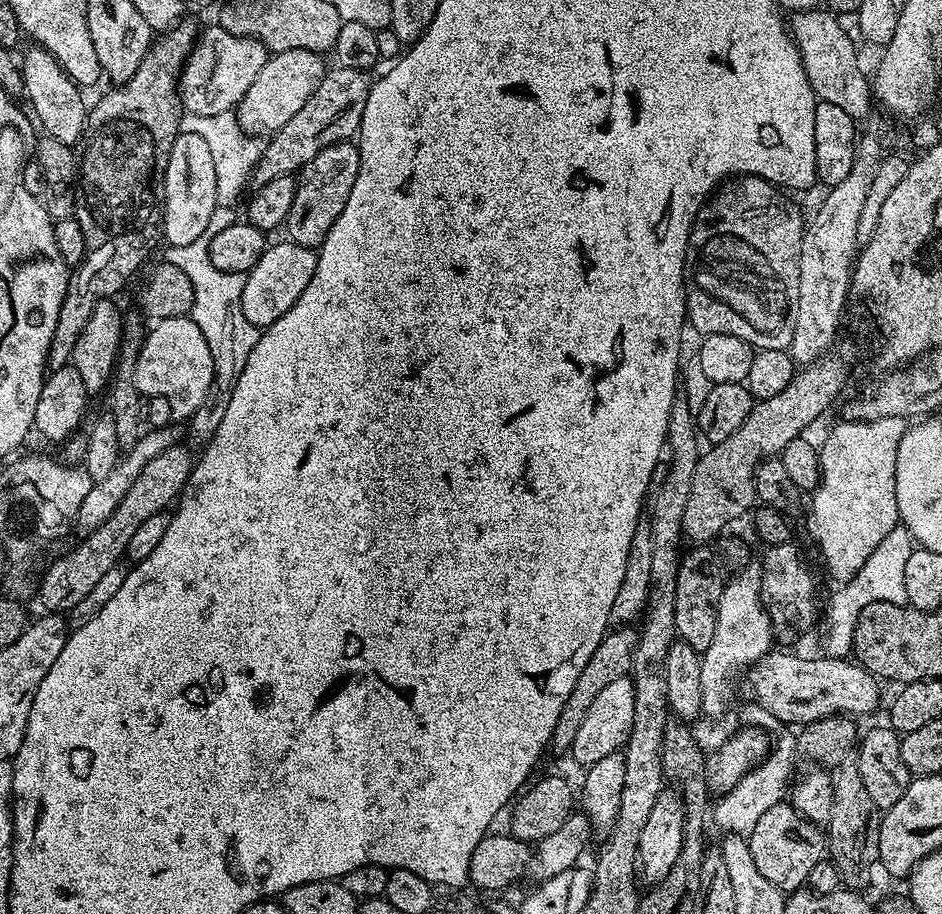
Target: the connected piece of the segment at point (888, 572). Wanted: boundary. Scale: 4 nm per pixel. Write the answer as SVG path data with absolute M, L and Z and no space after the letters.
M898 524L888 535L882 539L882 542L876 546L874 552L870 554L864 566L860 568L860 572L846 584L836 588L836 592L831 596L828 608L826 610L826 636L824 638L823 652L827 657L836 659L836 652L838 652L838 659L840 659L840 652L848 650L846 646L852 646L854 630L857 628L858 618L861 616L862 610L866 606L870 606L872 602L891 602L895 605L902 605L907 603L906 598L906 584L905 584L905 570L907 559L914 550L914 541L909 534L907 528Z

